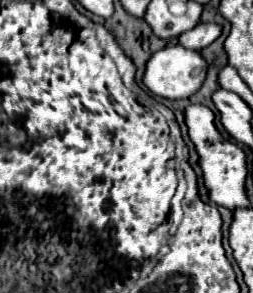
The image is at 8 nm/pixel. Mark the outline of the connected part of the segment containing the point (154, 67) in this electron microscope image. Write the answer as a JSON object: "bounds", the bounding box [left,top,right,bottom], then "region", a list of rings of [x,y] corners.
{"bounds":[143,44,207,100],"region":[[[177,44],[161,48],[149,58],[143,82],[155,96],[179,100],[179,98],[191,98],[203,86],[205,76],[207,76],[207,62],[203,60],[203,56],[195,50],[187,50],[181,44]]]}

